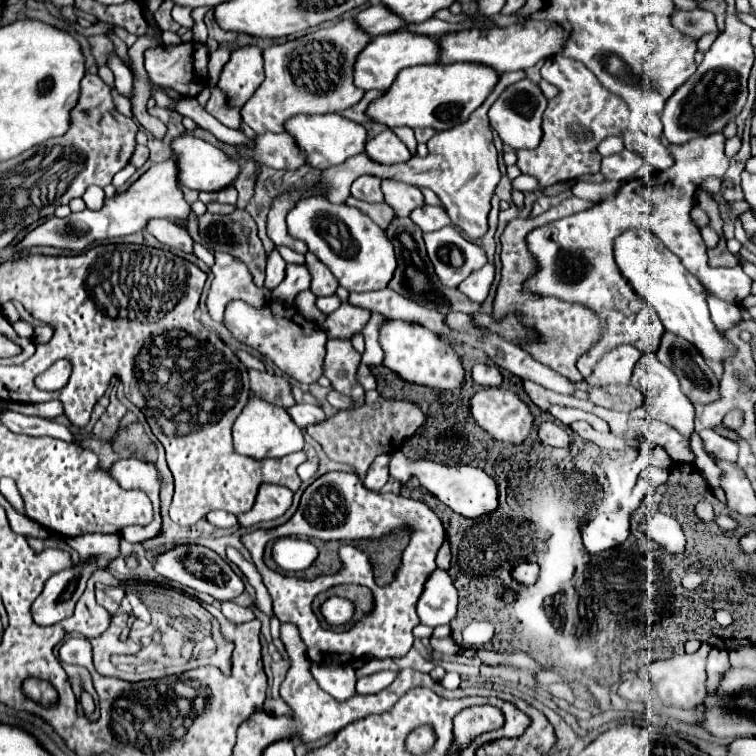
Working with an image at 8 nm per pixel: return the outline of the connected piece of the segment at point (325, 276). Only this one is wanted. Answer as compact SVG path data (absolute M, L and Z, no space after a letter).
M307 252L305 258L307 258L305 266L309 268L311 278L313 278L311 292L315 296L331 296L331 294L335 294L339 284L335 282L335 276L329 272L329 268L323 262L319 262L315 256L311 256L311 252Z

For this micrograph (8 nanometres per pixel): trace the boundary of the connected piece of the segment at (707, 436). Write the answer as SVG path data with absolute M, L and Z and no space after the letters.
M701 430L699 436L703 438L703 446L705 446L705 452L709 456L715 456L715 458L721 458L721 460L731 460L731 462L737 460L739 446L735 442L715 434L713 430Z

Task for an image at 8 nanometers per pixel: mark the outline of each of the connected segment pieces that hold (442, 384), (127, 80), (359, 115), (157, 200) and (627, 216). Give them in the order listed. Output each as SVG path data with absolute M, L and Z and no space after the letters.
M391 320L381 328L379 342L385 350L383 364L397 372L403 380L429 386L435 390L455 390L461 386L463 368L459 356L453 352L451 346L447 346L435 332L427 330L425 326L403 320Z
M115 52L107 54L107 66L115 74L115 88L123 96L129 96L131 94L131 72L129 72L129 68L123 64L123 60Z
M365 92L365 96L363 96L355 106L349 106L349 108L341 110L339 116L347 118L347 120L353 120L353 122L359 122L359 124L369 122L369 118L365 116L365 110L367 110L369 102L371 102L373 98L377 98L377 96L381 96L381 94L383 94L383 92Z
M169 158L143 172L125 192L119 192L113 198L105 198L105 206L101 210L81 210L81 212L71 212L67 218L53 216L45 220L17 244L17 252L33 246L53 246L53 248L83 252L87 246L91 246L97 240L135 234L151 218L187 218L187 216L189 216L189 204L183 200L183 194L177 184L175 160Z
M713 132L707 136L699 136L693 138L685 144L669 144L669 154L675 158L675 164L663 172L657 172L655 176L651 176L649 180L645 178L633 178L629 182L625 182L619 192L603 202L597 202L595 206L583 210L583 212L575 212L571 216L565 216L557 222L539 226L535 230L531 230L527 234L527 248L537 264L537 272L527 278L523 282L523 288L531 294L537 296L555 296L563 302L571 302L571 304L581 304L589 310L593 310L599 320L601 320L601 338L597 344L593 344L583 356L579 356L577 360L577 368L583 376L591 374L591 368L595 366L595 360L599 360L599 356L603 356L603 352L607 352L607 348L615 348L619 344L633 344L635 348L639 348L643 354L647 352L657 352L659 348L659 340L663 336L663 326L661 320L657 316L657 312L643 300L643 296L639 296L631 284L625 280L625 276L619 272L619 266L615 264L613 258L613 238L621 236L623 232L631 230L631 228L649 228L657 234L657 238L673 252L681 258L681 264L693 274L697 276L697 280L719 300L723 302L731 302L731 304L741 304L743 298L747 298L751 294L751 278L743 272L741 266L735 268L709 268L707 264L707 248L705 242L701 238L699 228L695 226L695 222L691 220L689 212L693 208L693 198L697 188L701 186L701 182L705 178L723 178L727 168L729 168L729 158L725 156L725 136L721 132Z

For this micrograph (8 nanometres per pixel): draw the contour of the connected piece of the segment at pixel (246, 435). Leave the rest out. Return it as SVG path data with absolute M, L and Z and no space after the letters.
M257 394L249 396L247 406L241 410L233 424L233 444L235 452L251 458L281 458L303 448L303 430L291 420L287 408L271 404Z

